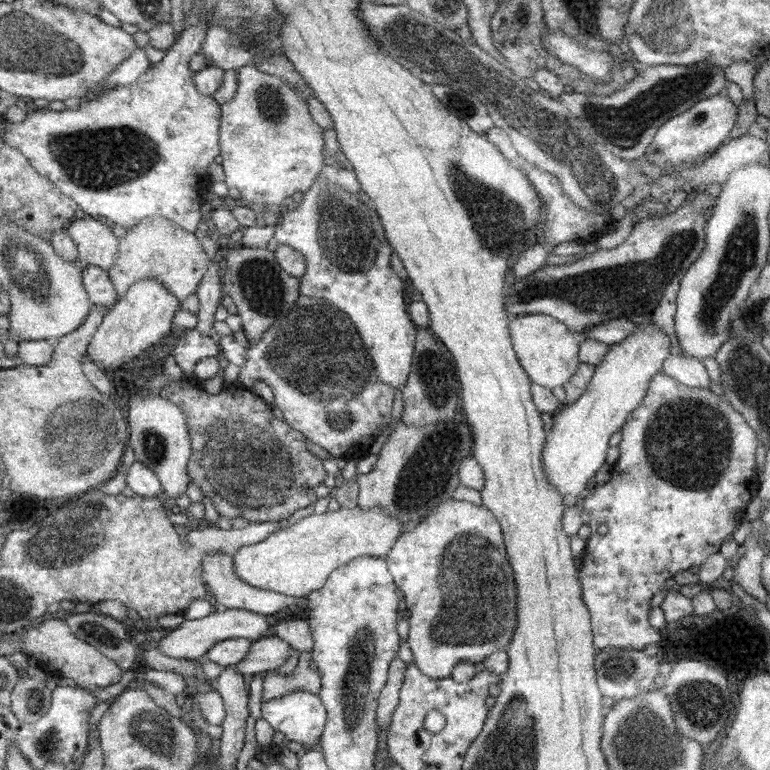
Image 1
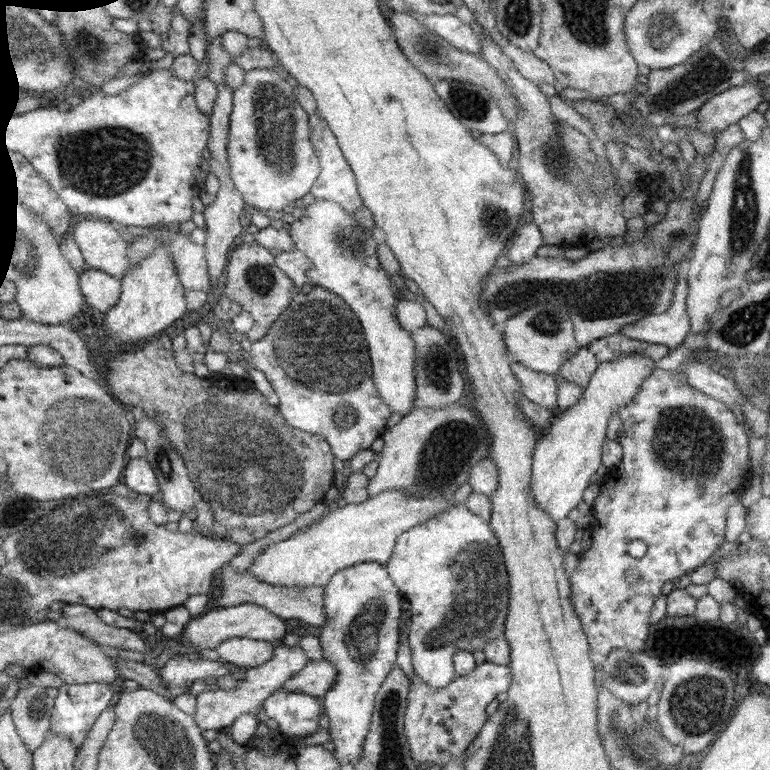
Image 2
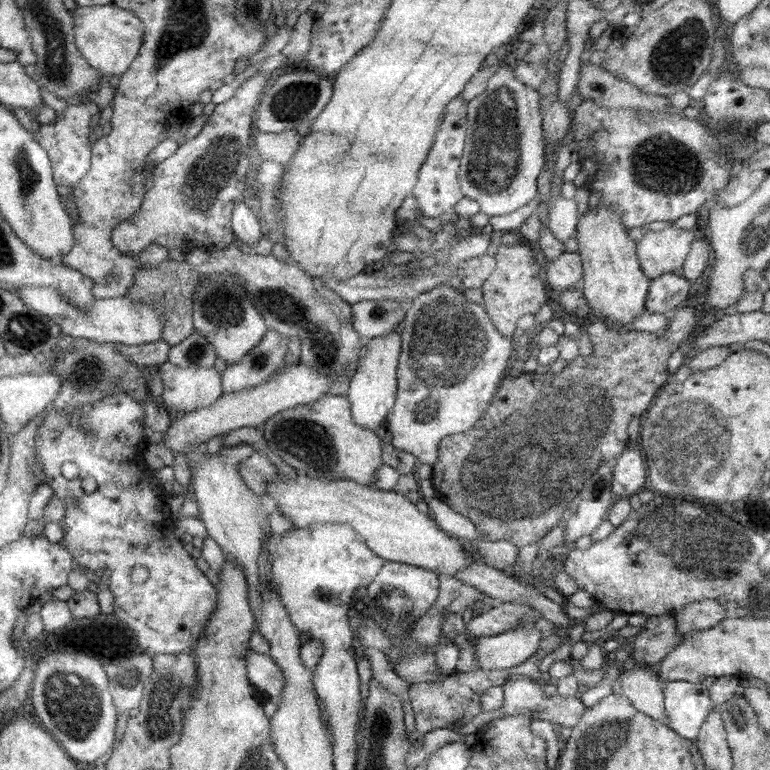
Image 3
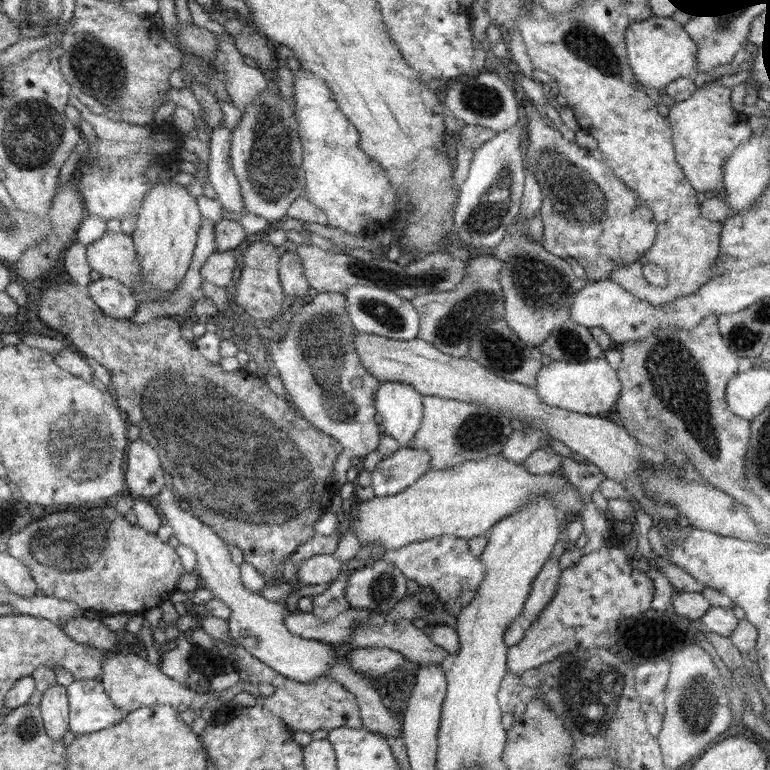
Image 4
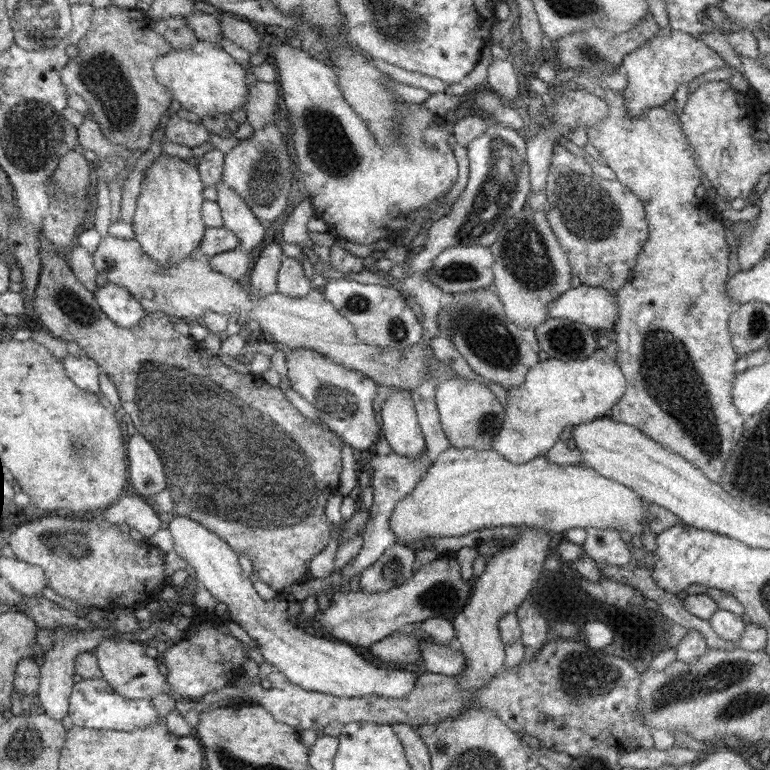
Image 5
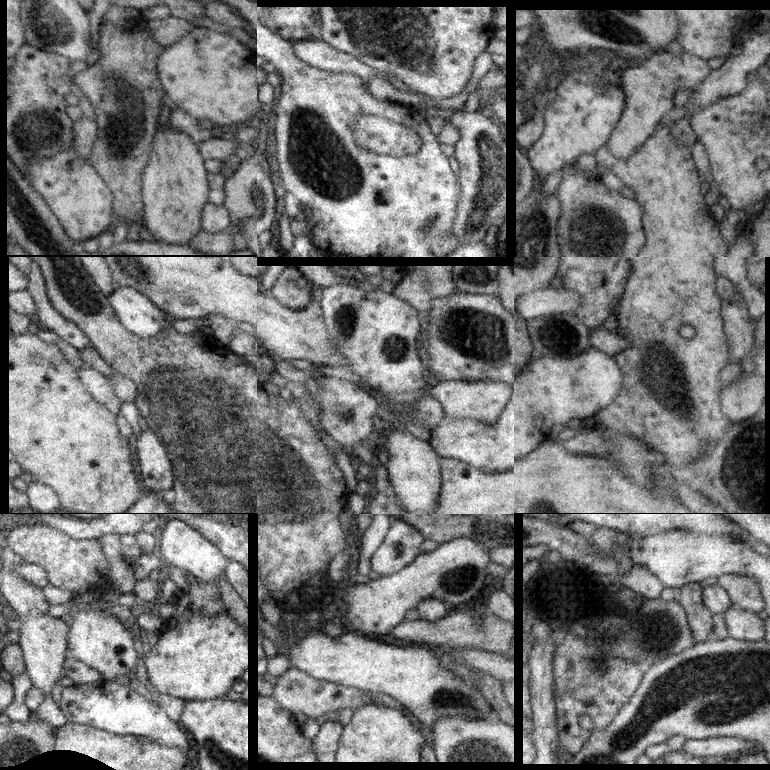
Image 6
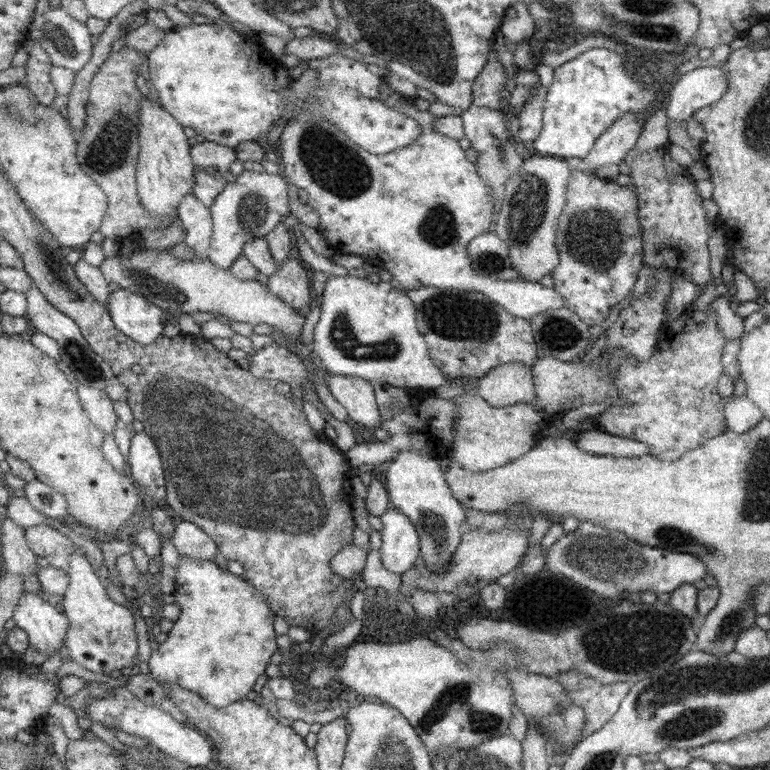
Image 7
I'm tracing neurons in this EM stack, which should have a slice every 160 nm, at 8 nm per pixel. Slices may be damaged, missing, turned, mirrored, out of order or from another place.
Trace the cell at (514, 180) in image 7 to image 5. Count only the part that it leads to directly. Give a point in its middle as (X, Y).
(530, 270)

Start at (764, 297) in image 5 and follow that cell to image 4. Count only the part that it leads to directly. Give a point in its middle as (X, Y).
(605, 305)

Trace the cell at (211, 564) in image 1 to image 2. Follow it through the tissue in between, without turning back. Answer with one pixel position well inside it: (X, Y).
(308, 605)

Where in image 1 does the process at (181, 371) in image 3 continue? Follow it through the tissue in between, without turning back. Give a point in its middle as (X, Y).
(577, 444)

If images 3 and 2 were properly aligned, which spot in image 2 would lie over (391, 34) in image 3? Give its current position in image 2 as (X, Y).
(378, 34)

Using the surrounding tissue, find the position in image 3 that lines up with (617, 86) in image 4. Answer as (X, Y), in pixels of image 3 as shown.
(152, 86)

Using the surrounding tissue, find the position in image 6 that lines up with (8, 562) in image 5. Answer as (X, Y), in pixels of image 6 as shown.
(0, 561)

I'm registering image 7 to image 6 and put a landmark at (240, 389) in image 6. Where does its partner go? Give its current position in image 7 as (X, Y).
(231, 390)

